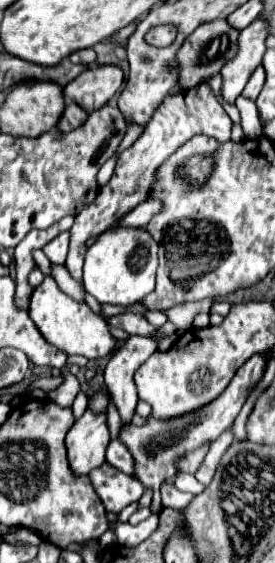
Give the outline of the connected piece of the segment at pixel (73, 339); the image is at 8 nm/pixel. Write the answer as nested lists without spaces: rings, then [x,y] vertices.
[[[47,275],[43,283],[35,287],[31,295],[31,305],[29,305],[29,317],[35,321],[37,329],[47,341],[67,355],[101,359],[101,357],[107,357],[117,347],[117,339],[111,335],[105,319],[93,313],[87,303],[75,301],[69,295],[65,295],[51,275]]]

